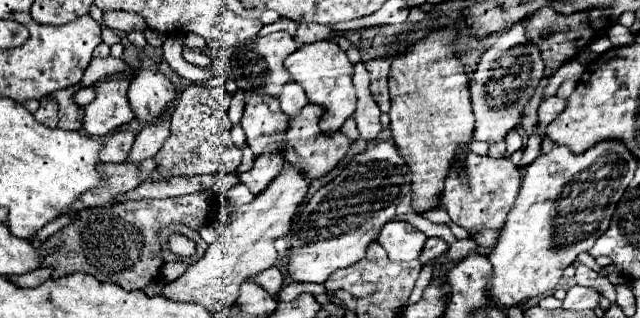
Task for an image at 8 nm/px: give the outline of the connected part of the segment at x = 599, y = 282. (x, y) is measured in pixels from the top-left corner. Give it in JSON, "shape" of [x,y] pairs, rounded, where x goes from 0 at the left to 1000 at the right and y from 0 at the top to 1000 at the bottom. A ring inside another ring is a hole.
{"shape":[[[900,824],[900,868],[897,868],[897,881],[903,887],[903,893],[909,893],[909,899],[925,899],[925,906],[934,906],[947,937],[953,937],[953,943],[959,943],[959,899],[950,887],[950,874],[944,874],[944,868],[938,868],[938,862],[931,862],[928,849],[922,849],[922,843],[916,843],[913,830],[906,830],[906,824]]]}

